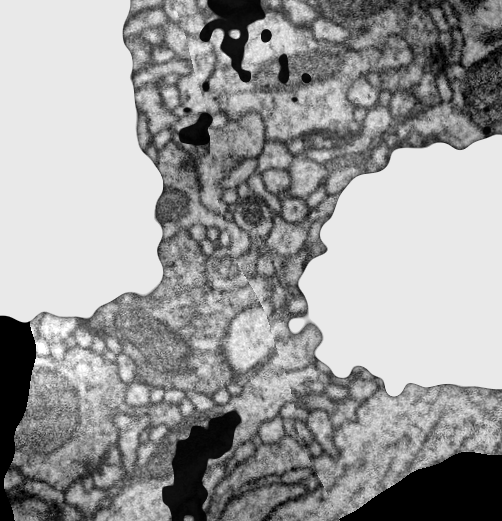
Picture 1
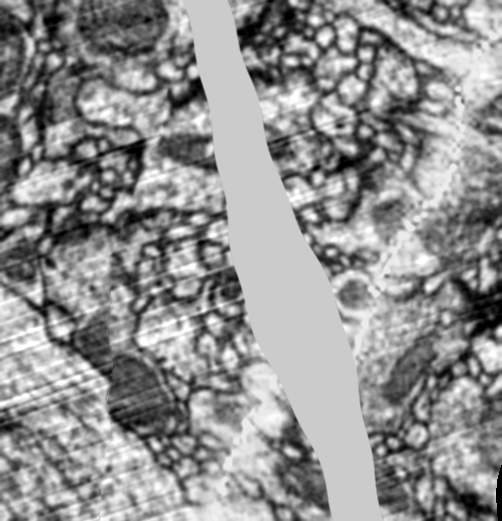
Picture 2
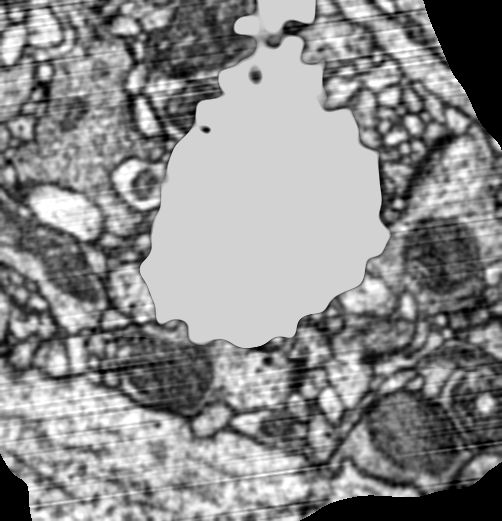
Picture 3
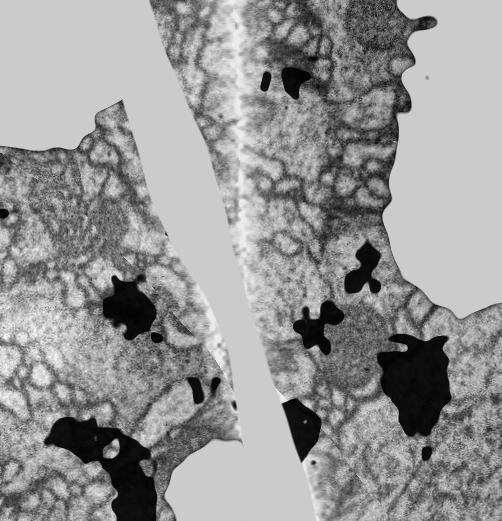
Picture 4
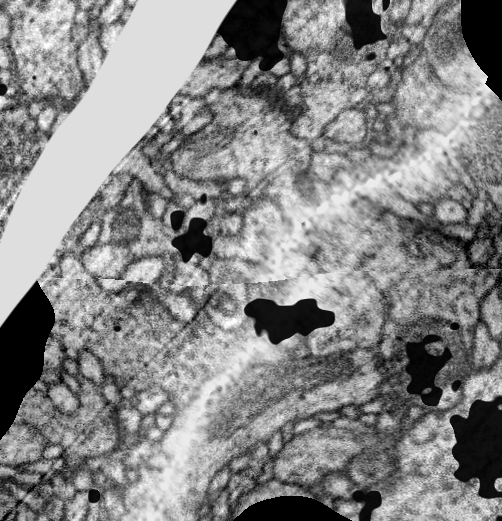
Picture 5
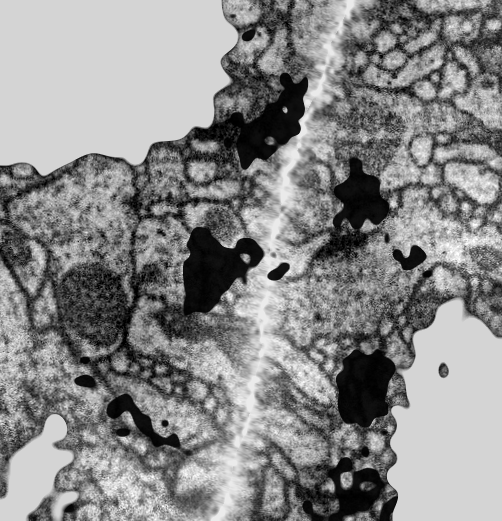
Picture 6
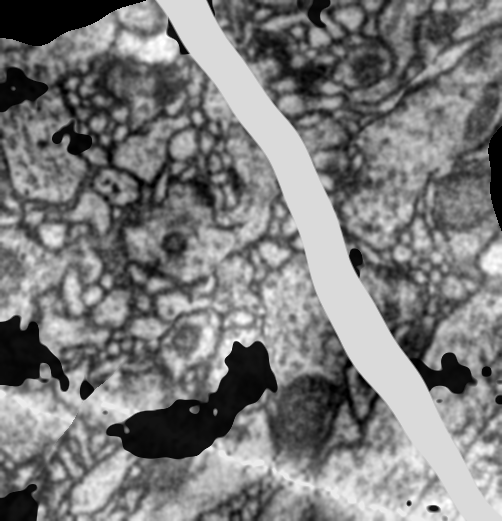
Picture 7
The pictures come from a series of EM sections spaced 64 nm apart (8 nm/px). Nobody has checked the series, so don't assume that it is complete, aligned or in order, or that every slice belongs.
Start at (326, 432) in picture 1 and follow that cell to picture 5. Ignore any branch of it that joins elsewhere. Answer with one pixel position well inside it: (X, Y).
(340, 489)

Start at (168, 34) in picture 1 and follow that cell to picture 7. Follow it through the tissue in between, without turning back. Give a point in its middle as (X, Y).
(144, 154)

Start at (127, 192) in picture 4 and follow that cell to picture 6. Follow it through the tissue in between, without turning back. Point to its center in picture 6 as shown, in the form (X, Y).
(300, 190)

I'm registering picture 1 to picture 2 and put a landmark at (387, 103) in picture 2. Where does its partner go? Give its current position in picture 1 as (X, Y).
(149, 85)

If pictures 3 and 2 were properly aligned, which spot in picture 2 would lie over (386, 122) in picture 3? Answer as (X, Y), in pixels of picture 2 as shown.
(304, 50)

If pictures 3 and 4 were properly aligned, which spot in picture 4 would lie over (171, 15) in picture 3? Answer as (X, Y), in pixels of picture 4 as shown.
(45, 229)

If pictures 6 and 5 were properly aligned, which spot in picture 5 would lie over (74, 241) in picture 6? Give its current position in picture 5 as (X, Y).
(447, 292)

